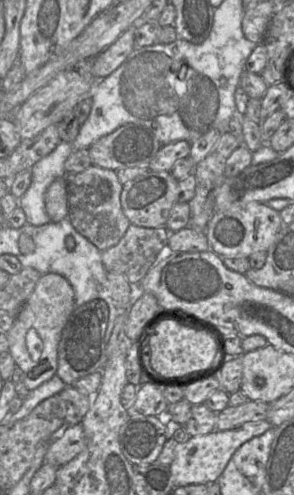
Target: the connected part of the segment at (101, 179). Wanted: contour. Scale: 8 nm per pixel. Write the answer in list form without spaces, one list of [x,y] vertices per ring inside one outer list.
[[[92,165],[83,172],[67,173],[65,181],[68,219],[77,232],[100,251],[105,251],[118,244],[131,223],[122,210],[123,185],[119,182],[116,171]]]

